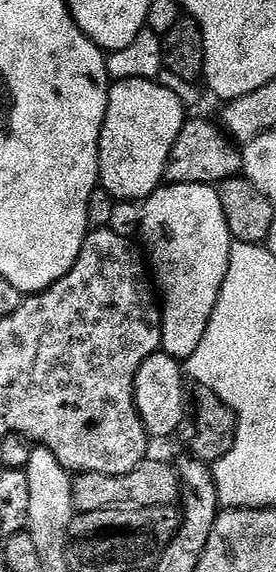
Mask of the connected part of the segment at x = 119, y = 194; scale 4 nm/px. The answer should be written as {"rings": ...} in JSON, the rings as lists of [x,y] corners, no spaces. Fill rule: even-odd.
{"rings":[[[156,80],[116,81],[99,140],[99,185],[116,201],[142,202],[164,184],[165,163],[185,120],[181,99]]]}

